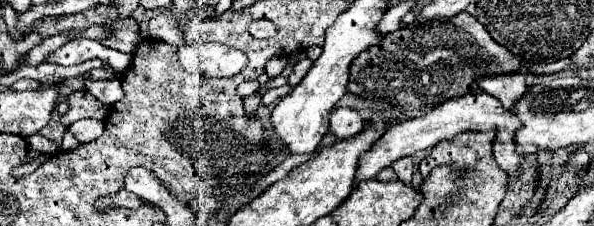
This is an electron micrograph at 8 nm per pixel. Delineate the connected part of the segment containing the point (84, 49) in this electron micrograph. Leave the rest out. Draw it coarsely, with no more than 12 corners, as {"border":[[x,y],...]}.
{"border":[[72,40],[44,62],[72,66],[90,58],[124,72],[132,54],[116,52],[98,40]]}

